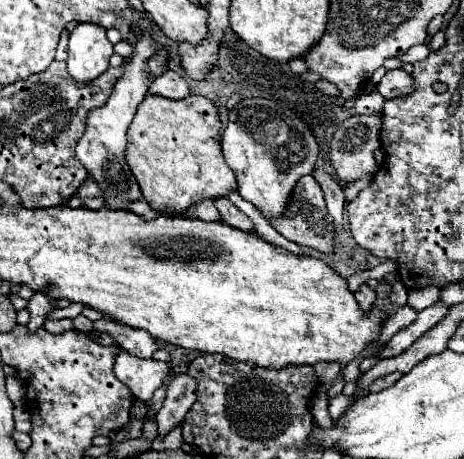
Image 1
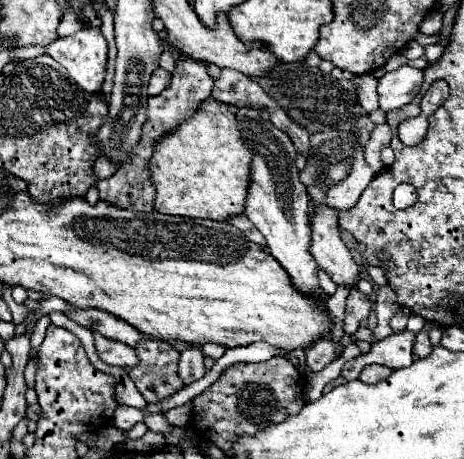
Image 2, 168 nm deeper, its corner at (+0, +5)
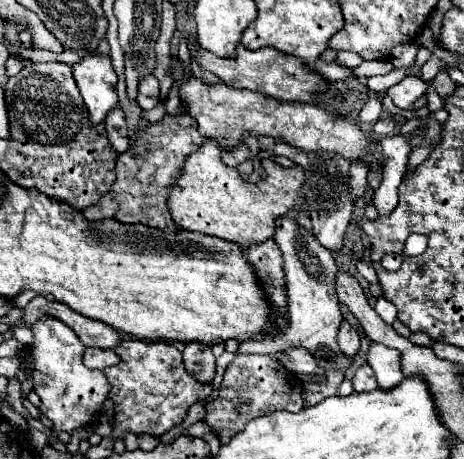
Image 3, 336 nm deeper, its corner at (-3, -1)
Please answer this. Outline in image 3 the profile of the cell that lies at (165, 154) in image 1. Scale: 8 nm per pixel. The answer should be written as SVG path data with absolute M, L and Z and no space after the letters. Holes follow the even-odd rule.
M208 139L204 141L204 147L186 159L184 173L168 197L172 219L180 229L220 237L224 241L236 243L246 251L250 245L272 239L276 231L276 219L284 217L288 211L302 209L306 215L310 215L302 193L304 171L300 165L286 169L272 159L262 159L262 167L266 169L268 179L260 179L254 185L244 181L234 167L224 165L220 161L220 153L220 147Z

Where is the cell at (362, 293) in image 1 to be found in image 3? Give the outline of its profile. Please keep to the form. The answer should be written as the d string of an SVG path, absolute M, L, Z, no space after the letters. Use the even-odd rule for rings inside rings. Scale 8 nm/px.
M342 323L340 331L338 331L338 345L342 349L344 355L348 357L356 357L358 349L360 349L360 335L356 333L356 329L350 323Z

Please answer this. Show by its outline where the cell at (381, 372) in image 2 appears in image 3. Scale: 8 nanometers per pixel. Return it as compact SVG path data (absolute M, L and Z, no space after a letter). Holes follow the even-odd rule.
M364 363L364 365L356 371L356 375L354 375L354 379L352 379L352 387L354 387L354 393L364 393L364 391L376 389L376 379L374 379L374 373L372 373L370 365Z

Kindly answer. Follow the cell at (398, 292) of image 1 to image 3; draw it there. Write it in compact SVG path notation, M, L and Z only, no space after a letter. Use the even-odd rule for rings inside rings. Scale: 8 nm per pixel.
M380 297L378 301L376 301L376 313L388 323L388 325L392 325L394 321L396 321L396 307L390 303L390 301L386 301L384 297Z

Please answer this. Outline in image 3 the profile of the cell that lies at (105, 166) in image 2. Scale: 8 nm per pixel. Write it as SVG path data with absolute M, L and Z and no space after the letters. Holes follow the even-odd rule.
M120 105L108 115L108 121L106 121L106 133L108 133L108 139L110 139L110 143L114 145L116 153L124 153L124 151L128 149L126 119L124 119L124 113L122 113Z

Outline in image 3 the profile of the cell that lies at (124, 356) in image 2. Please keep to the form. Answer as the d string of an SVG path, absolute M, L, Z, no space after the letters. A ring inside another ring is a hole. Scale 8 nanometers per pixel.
M88 347L84 351L84 365L90 367L90 369L106 369L106 367L112 367L116 365L120 359L114 355L112 349L92 349Z

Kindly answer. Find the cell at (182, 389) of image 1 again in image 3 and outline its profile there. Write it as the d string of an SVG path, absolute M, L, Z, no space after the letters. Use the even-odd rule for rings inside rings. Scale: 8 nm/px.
M186 343L184 351L184 365L188 367L188 373L192 373L202 383L212 383L216 375L216 357L206 343Z

